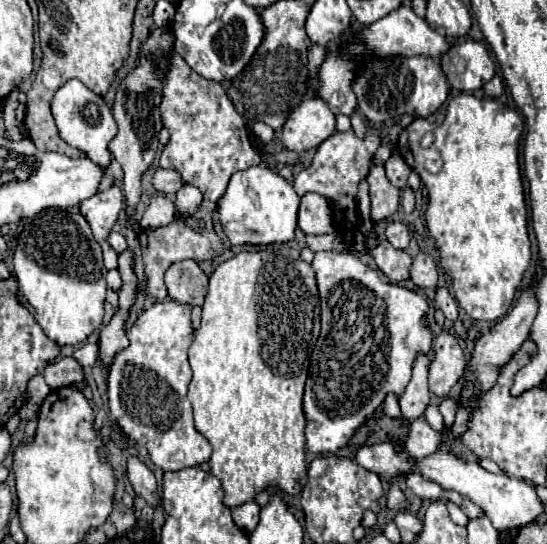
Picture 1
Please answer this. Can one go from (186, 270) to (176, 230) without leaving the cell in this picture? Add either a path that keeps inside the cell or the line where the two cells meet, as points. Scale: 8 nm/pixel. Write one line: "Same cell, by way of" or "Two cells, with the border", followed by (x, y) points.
Two cells, with the border (169, 297), (165, 285), (165, 273), (168, 271), (168, 268), (176, 262), (187, 259), (193, 260), (200, 265)

